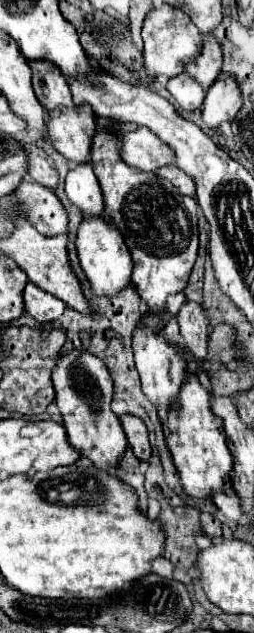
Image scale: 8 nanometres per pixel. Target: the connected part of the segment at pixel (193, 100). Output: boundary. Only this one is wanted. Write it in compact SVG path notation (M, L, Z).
M186 73L184 75L176 75L174 79L170 79L166 89L172 93L176 103L184 111L188 111L188 113L196 111L204 103L204 91L202 91L202 87L198 87L198 83L194 83L194 77L190 77Z

